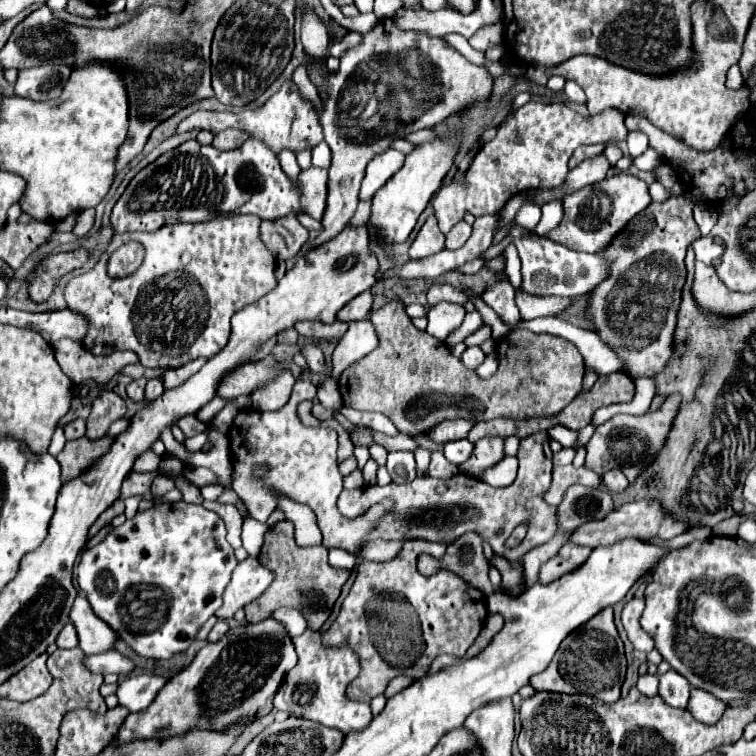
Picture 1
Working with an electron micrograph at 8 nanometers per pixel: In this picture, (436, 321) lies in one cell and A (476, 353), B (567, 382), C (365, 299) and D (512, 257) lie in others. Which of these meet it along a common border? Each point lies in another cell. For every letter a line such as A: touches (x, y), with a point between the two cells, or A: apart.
A: apart
B: touches (434, 336)
C: apart
D: apart

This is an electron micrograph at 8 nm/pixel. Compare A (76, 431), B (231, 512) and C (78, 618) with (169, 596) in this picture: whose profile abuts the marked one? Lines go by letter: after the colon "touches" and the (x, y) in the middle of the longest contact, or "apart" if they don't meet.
A: apart
B: touches (224, 526)
C: touches (97, 615)

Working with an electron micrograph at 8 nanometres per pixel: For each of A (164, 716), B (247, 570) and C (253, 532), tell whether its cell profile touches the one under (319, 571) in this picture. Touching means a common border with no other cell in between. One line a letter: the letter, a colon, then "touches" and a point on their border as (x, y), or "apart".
A: touches (260, 620)
B: touches (268, 586)
C: touches (262, 542)

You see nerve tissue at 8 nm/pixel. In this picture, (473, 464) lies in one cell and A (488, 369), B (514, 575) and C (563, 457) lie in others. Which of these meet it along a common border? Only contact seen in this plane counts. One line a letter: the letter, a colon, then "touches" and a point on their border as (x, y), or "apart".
A: apart
B: apart
C: apart

